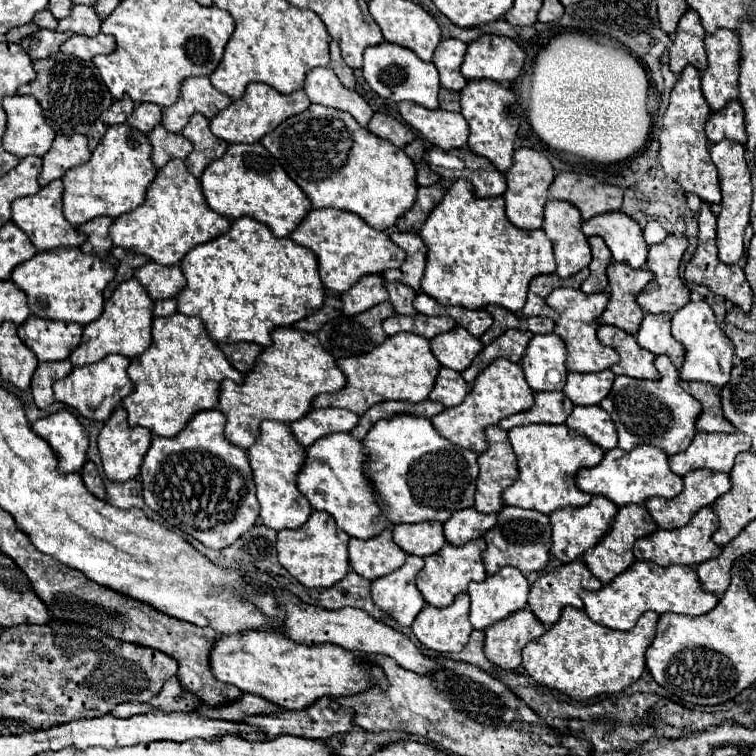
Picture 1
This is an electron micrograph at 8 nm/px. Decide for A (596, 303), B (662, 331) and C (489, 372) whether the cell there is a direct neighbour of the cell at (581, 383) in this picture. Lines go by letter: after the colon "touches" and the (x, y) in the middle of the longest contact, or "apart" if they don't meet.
A: touches (588, 372)
B: apart
C: apart

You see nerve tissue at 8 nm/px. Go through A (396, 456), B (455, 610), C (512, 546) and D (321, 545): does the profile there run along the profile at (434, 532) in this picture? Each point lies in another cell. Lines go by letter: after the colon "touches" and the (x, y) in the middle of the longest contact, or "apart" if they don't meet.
A: touches (417, 522)
B: apart
C: apart
D: apart

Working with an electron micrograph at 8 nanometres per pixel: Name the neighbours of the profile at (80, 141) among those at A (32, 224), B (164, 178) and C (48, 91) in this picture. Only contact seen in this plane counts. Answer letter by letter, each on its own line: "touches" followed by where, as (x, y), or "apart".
A: touches (50, 181)
B: apart
C: touches (71, 134)

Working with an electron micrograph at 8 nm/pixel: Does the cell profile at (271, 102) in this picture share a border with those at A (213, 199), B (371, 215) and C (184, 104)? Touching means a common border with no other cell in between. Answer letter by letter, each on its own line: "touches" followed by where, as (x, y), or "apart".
A: touches (243, 143)
B: touches (284, 120)
C: touches (221, 110)

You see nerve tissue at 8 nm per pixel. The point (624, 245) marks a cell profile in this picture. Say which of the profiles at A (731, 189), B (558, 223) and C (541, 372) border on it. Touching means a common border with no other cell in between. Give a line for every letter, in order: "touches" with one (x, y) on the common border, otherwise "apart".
A: apart
B: touches (582, 230)
C: apart

